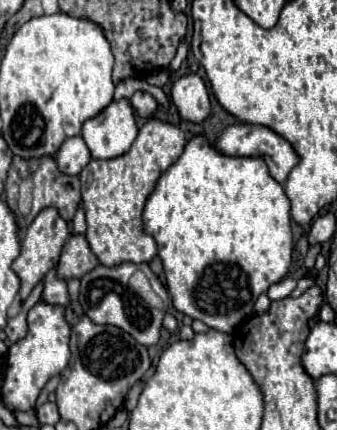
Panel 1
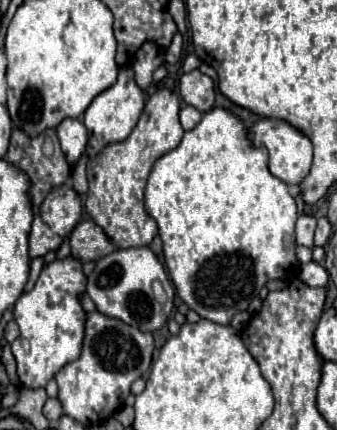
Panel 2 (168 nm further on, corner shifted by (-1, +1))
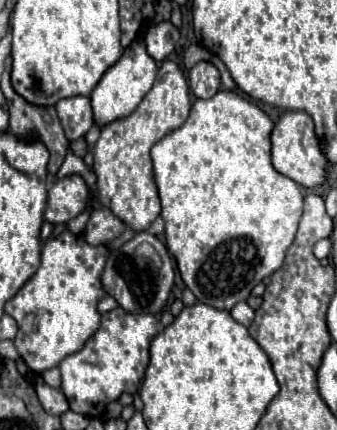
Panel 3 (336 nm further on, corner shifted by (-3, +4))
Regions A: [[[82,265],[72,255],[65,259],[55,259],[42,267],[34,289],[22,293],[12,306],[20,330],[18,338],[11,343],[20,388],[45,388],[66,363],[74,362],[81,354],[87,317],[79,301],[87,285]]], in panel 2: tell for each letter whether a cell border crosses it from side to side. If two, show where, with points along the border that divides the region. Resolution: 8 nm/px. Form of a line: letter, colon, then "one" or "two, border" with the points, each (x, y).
A: one

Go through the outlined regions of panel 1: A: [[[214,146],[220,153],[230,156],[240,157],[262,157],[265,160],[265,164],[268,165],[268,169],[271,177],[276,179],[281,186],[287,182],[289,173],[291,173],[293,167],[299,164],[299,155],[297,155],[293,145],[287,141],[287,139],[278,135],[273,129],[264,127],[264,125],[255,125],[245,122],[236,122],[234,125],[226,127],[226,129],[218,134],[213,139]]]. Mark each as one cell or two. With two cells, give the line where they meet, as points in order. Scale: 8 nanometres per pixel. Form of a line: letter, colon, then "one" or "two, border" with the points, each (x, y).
A: one

